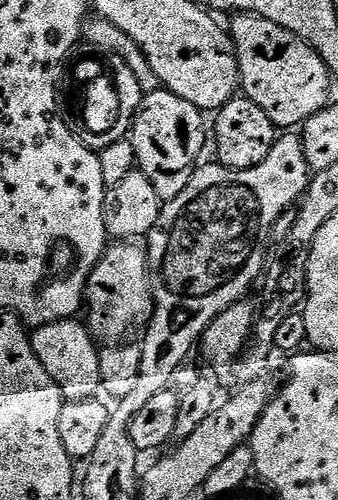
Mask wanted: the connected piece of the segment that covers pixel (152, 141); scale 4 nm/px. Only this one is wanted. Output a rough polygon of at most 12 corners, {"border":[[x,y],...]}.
{"border":[[166,90],[143,97],[129,139],[165,202],[189,186],[209,132]]}

